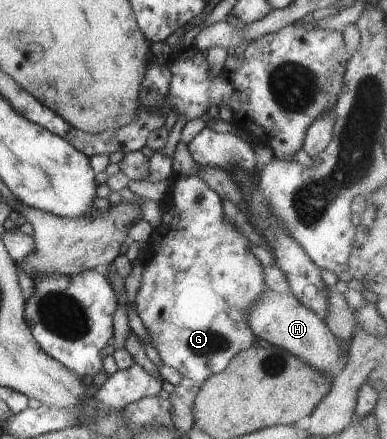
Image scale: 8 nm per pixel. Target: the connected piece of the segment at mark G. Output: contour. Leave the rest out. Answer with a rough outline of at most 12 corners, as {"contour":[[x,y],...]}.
{"contour":[[171,179],[134,308],[202,384],[258,337],[264,266],[222,198]]}

